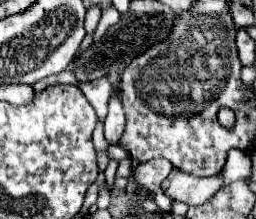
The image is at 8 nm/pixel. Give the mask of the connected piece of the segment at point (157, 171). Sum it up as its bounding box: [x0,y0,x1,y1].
[133,158,173,202]

